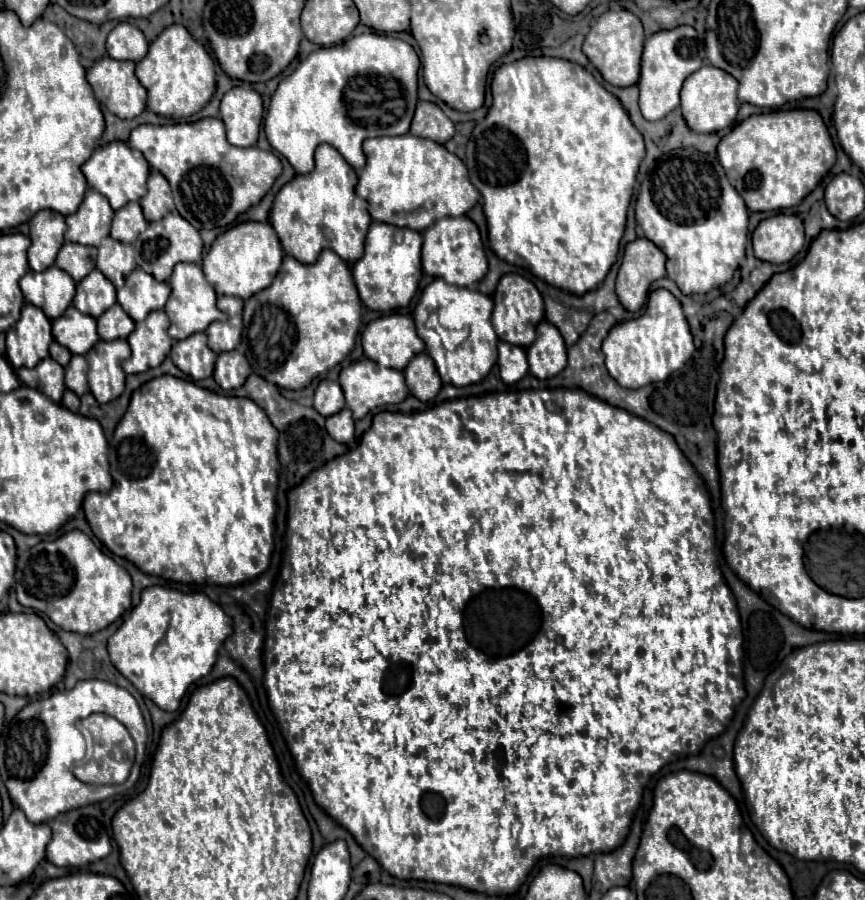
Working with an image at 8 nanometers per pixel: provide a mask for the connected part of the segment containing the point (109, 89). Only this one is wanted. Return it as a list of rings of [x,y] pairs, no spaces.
[[[110,56],[98,60],[88,70],[88,82],[98,98],[112,114],[118,118],[136,118],[146,106],[146,88],[134,76],[134,62],[130,60],[114,60]]]

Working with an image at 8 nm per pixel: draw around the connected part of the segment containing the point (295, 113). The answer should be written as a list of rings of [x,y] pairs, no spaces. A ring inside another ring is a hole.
[[[376,32],[358,34],[338,46],[314,50],[288,78],[278,84],[272,96],[268,116],[264,120],[264,132],[270,146],[292,164],[296,174],[308,174],[314,168],[314,150],[322,142],[334,146],[352,168],[362,170],[366,164],[362,142],[366,138],[400,136],[408,132],[418,102],[418,68],[418,54],[408,42]]]

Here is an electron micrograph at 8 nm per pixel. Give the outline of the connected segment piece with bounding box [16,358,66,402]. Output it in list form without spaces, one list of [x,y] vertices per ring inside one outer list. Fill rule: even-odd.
[[[44,358],[34,368],[18,368],[16,374],[26,386],[44,392],[50,400],[54,400],[54,402],[62,400],[62,394],[66,390],[64,368],[56,360]]]

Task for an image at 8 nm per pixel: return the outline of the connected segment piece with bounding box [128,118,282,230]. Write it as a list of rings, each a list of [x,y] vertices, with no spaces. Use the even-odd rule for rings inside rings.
[[[220,118],[166,126],[142,124],[132,130],[128,146],[142,152],[148,164],[168,178],[176,210],[198,230],[230,226],[240,212],[262,200],[282,172],[282,164],[272,152],[228,144]]]

